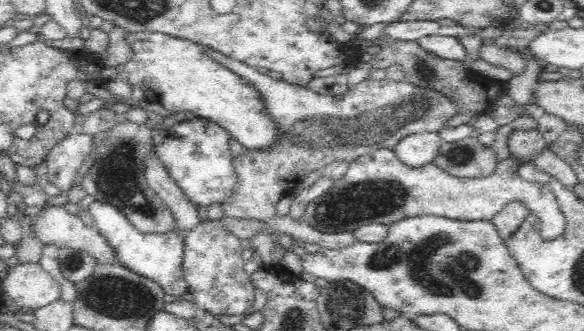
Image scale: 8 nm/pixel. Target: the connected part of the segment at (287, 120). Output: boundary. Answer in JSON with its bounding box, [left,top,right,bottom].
[200,46,456,221]

